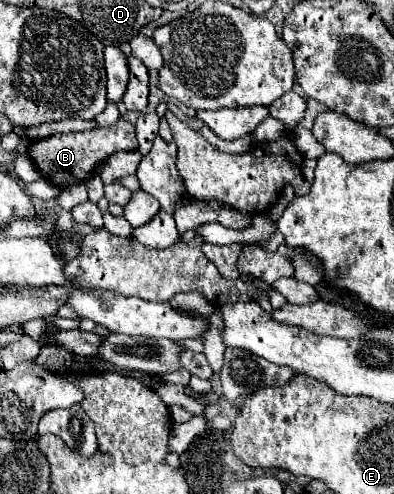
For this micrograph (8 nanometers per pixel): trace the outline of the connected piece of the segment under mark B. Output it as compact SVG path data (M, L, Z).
M120 117L116 125L112 127L98 127L84 133L68 133L68 135L52 135L46 139L34 139L28 145L28 157L36 165L36 169L42 173L46 181L52 185L66 189L76 183L84 183L92 173L96 173L96 167L104 163L112 153L116 151L134 151L138 149L136 129L130 121Z

